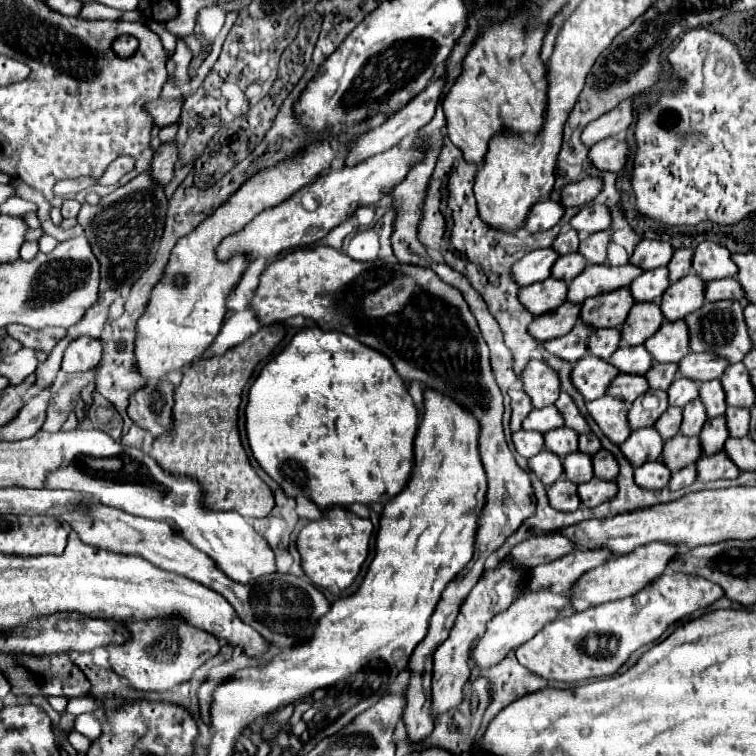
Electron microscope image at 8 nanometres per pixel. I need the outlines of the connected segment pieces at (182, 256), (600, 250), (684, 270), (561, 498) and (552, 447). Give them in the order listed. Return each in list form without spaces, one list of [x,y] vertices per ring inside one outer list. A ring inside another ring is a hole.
[[[329,141],[313,143],[305,153],[297,159],[283,161],[271,169],[259,171],[255,177],[245,181],[241,189],[219,209],[207,223],[199,225],[199,231],[193,231],[187,239],[181,239],[171,253],[171,265],[167,265],[165,277],[159,287],[155,287],[155,295],[151,295],[151,303],[139,319],[139,339],[135,343],[135,357],[139,373],[155,383],[165,379],[171,371],[187,367],[195,357],[203,355],[203,351],[213,343],[219,335],[217,331],[223,325],[223,317],[227,313],[225,299],[241,279],[243,271],[249,267],[249,259],[243,255],[235,255],[231,261],[221,263],[215,259],[215,247],[231,233],[241,231],[255,215],[265,209],[275,207],[277,203],[289,199],[301,187],[313,183],[323,171],[331,167],[335,153],[331,153]],[[177,275],[185,277],[183,285],[175,285]]]
[[[599,231],[581,239],[579,253],[587,259],[587,263],[603,263],[607,255],[607,245],[611,241],[611,231]]]
[[[677,249],[667,265],[669,269],[669,281],[677,281],[691,273],[691,249]]]
[[[559,479],[547,489],[547,499],[549,505],[557,511],[577,511],[579,507],[577,485],[567,483],[567,479]]]
[[[559,427],[559,429],[547,431],[543,437],[545,437],[545,449],[559,457],[565,457],[565,455],[577,451],[577,435],[569,427]]]

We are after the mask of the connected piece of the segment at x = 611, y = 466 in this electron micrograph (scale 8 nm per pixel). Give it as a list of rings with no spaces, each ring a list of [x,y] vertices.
[[[599,449],[593,457],[593,475],[597,479],[605,479],[605,481],[613,481],[615,475],[619,473],[619,465],[615,463],[615,457],[605,451],[605,449]]]

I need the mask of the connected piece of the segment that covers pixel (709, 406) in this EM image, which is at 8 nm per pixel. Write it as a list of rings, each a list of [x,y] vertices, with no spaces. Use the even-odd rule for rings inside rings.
[[[717,379],[707,381],[707,383],[703,383],[703,385],[699,387],[699,399],[701,399],[701,403],[705,405],[707,417],[717,417],[717,415],[723,415],[723,411],[727,409],[725,395],[723,395],[721,383],[719,383]]]

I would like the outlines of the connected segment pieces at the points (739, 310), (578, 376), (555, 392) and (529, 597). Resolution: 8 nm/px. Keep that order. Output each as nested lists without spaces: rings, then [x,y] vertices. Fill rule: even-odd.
[[[737,299],[703,303],[699,311],[693,311],[685,317],[685,323],[689,327],[689,345],[695,353],[713,353],[727,359],[729,363],[739,363],[747,351],[751,351],[751,339],[743,319],[743,305]]]
[[[585,353],[571,369],[571,383],[585,401],[593,401],[605,395],[607,385],[615,375],[617,371],[611,367],[611,363]]]
[[[529,361],[521,373],[523,391],[531,397],[531,405],[535,409],[553,405],[559,397],[559,377],[557,373],[543,361]]]
[[[537,591],[537,593],[525,593],[519,595],[519,599],[515,599],[511,603],[511,607],[499,615],[495,615],[489,623],[487,623],[487,631],[485,635],[475,643],[475,647],[471,649],[471,661],[473,665],[477,665],[479,669],[489,669],[493,665],[497,665],[499,661],[505,659],[505,655],[511,649],[517,649],[521,643],[529,641],[531,637],[537,635],[537,631],[547,625],[549,621],[553,621],[557,617],[557,613],[567,607],[571,601],[567,595],[555,595],[551,591]]]

